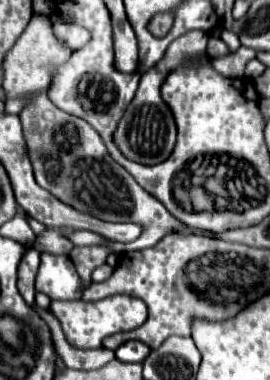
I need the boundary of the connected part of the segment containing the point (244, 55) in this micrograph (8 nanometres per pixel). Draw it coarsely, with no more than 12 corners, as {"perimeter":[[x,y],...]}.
{"perimeter":[[252,49],[212,59],[224,77],[244,77],[244,65]]}

